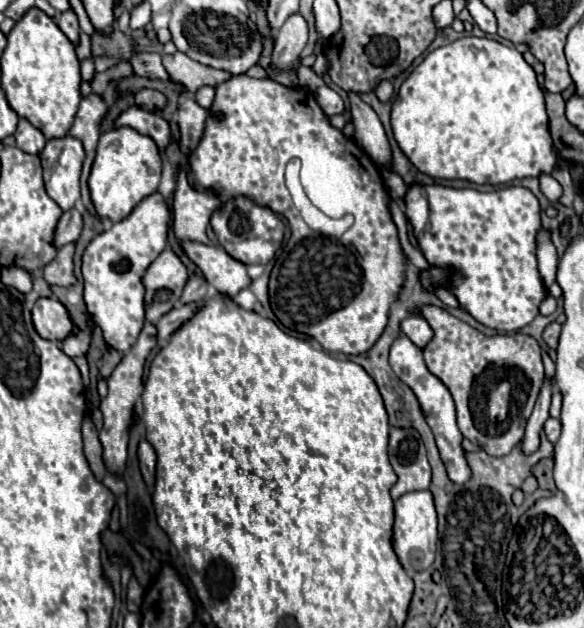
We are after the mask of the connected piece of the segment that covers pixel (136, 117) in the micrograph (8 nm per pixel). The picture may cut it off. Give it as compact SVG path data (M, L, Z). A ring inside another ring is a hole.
M136 105L130 107L128 111L124 111L118 117L116 127L134 127L134 129L138 129L140 133L152 137L162 153L164 153L164 149L166 149L166 145L170 141L170 127L168 127L168 123L158 113L144 111L144 109L136 107Z

